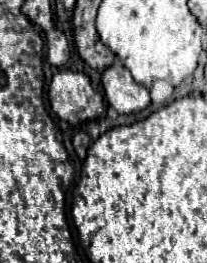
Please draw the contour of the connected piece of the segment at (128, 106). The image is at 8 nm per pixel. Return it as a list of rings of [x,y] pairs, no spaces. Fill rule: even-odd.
[[[121,63],[107,67],[101,75],[101,83],[107,103],[117,113],[135,113],[151,103],[149,89],[135,83],[131,73]]]

